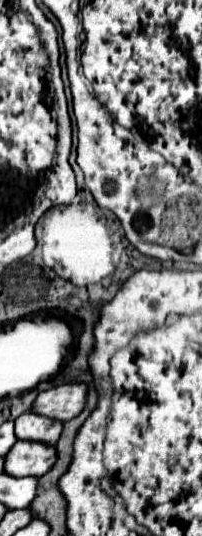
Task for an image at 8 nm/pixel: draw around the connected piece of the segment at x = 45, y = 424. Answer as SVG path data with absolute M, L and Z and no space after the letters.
M26 411L16 419L16 437L54 445L62 433L62 425L64 423L58 423L58 419L46 419L46 415L34 415L34 411Z

